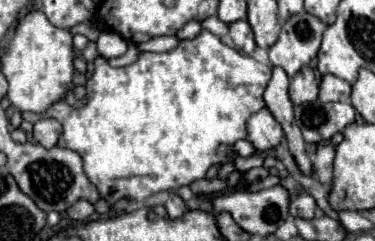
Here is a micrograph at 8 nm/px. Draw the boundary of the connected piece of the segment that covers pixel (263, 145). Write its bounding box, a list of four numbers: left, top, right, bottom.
[248,108,284,150]

